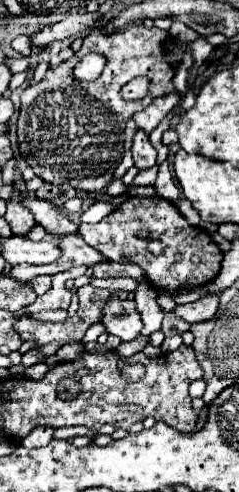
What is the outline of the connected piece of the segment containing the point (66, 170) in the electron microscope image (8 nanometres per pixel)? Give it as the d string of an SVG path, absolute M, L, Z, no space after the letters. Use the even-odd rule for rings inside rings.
M97 25L91 27L89 33L83 37L83 47L67 61L63 61L61 65L57 65L55 69L49 69L47 75L39 81L33 83L25 95L21 95L21 113L19 113L19 121L17 121L17 137L19 137L19 151L25 157L27 165L35 171L37 177L41 177L47 183L53 185L61 185L61 183L69 183L71 187L75 187L77 191L101 191L111 183L113 171L117 169L119 161L121 161L121 143L119 137L123 137L123 129L125 123L133 117L133 113L143 111L155 97L163 97L165 93L173 93L175 85L173 85L173 67L167 61L167 49L165 43L169 41L169 33L157 27L147 29L145 25L125 25L125 29L117 29L117 33L105 33L105 27ZM87 53L101 53L107 59L107 65L103 69L103 73L91 81L91 83L83 83L77 81L73 75L73 67L87 55ZM145 75L151 79L151 87L149 93L139 99L139 101L123 101L119 95L119 89L129 83L133 77Z

